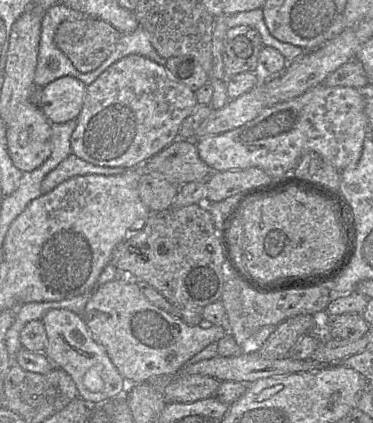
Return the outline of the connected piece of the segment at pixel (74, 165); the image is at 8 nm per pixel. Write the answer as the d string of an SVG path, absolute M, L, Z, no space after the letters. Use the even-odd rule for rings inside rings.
M71 153L43 178L41 182L41 194L49 193L62 182L75 176L119 175L123 174L126 170L123 167L94 165Z

